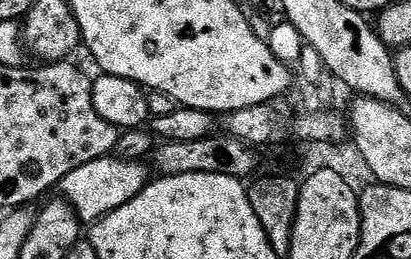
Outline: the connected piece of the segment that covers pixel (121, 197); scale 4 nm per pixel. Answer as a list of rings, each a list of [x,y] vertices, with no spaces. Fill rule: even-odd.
[[[110,154],[71,170],[71,174],[61,180],[59,196],[72,206],[82,225],[92,226],[107,214],[119,210],[119,206],[127,206],[127,202],[131,202],[131,198],[139,195],[149,183],[151,172],[142,161],[119,160]]]

